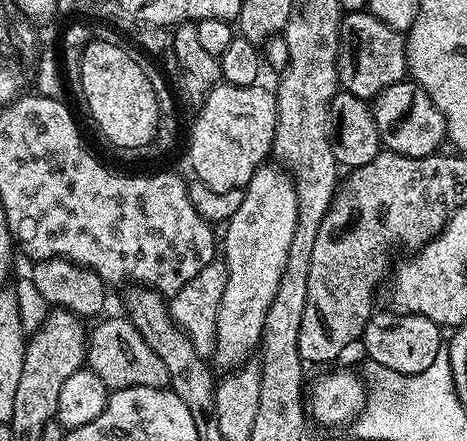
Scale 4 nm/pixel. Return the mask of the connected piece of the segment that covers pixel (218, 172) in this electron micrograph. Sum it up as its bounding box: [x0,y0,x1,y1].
[189,81,277,191]

